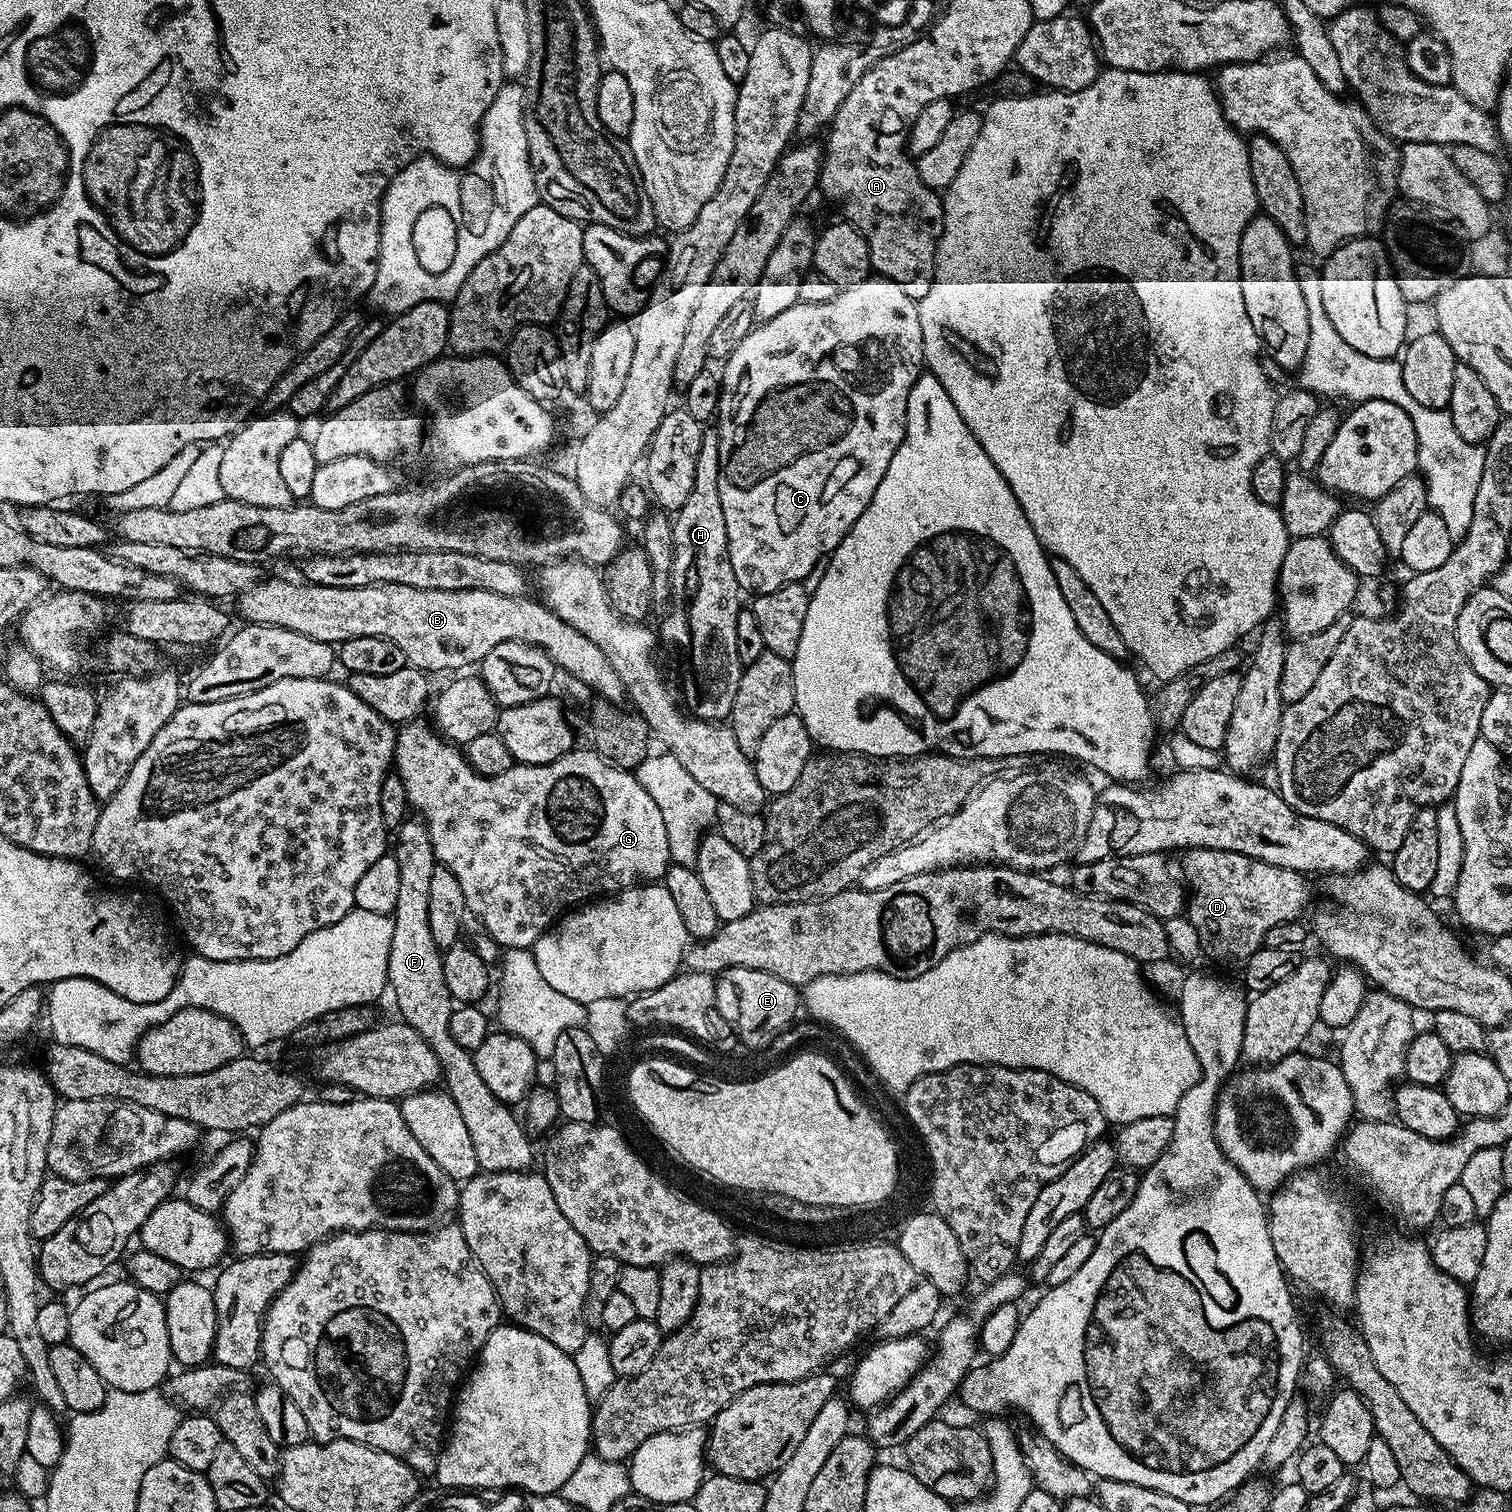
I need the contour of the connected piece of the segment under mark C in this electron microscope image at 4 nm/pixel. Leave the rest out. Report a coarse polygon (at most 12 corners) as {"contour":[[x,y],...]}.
{"contour":[[869,278],[723,361],[741,593],[807,581],[870,506],[924,367]]}

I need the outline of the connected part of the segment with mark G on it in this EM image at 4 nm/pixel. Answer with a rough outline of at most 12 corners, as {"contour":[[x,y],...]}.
{"contour":[[417,718],[395,775],[501,949],[656,882],[662,813],[591,747],[483,776]]}

